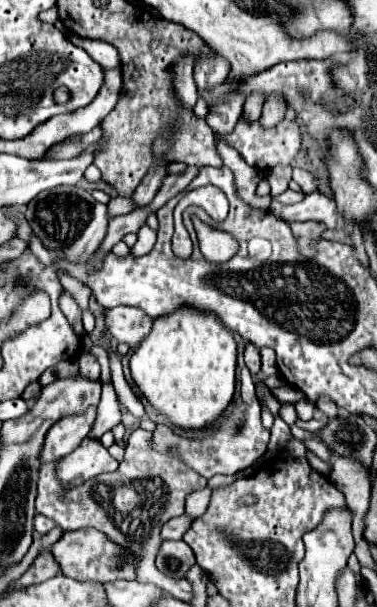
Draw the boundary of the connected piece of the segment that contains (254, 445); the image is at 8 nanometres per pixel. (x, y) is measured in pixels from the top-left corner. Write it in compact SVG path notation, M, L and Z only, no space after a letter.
M241 401L241 405L233 407L233 411L221 419L219 427L203 437L197 439L185 439L177 435L171 427L159 423L153 433L153 443L159 451L177 451L181 459L193 467L199 475L205 479L211 479L213 475L235 475L237 471L243 471L251 467L259 457L263 457L267 443L269 443L269 431L261 425L261 407L259 401Z

